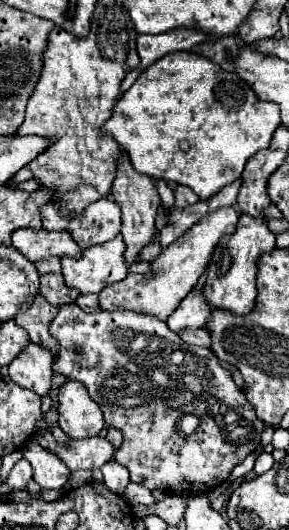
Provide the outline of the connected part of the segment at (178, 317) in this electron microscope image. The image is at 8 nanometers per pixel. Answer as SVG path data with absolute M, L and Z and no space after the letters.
M202 288L192 290L168 318L168 328L174 332L180 332L184 328L204 328L210 312L212 308L204 300Z

